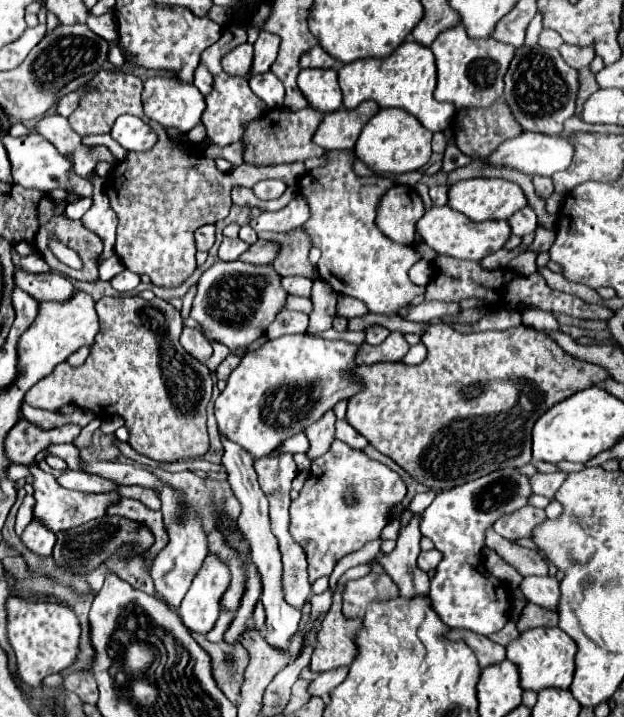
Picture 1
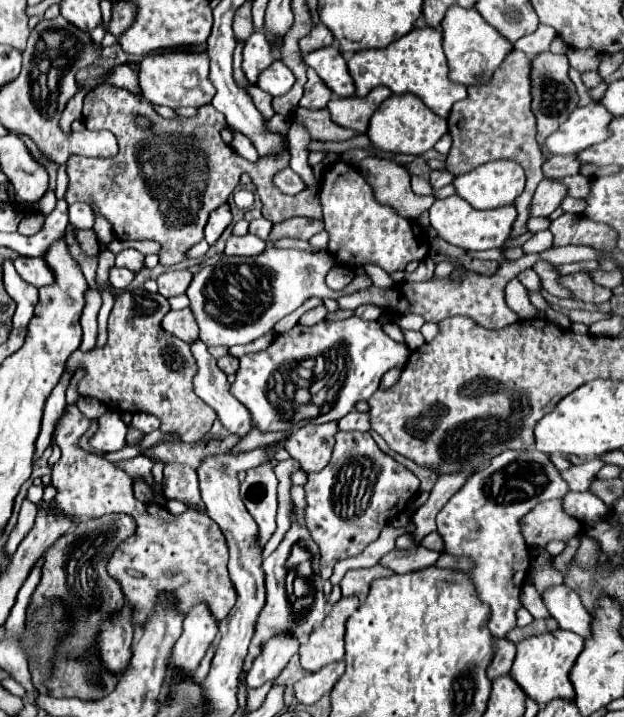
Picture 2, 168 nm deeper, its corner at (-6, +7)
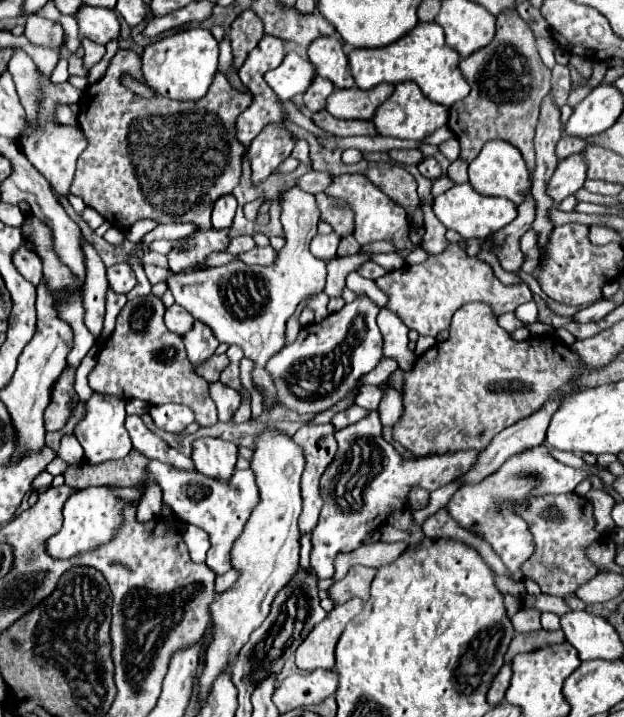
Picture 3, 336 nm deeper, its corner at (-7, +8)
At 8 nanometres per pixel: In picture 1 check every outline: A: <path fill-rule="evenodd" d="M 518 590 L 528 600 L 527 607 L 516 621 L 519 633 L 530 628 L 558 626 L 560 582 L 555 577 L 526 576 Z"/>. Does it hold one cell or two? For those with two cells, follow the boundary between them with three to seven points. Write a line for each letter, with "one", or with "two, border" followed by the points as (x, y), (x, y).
A: two, border (528, 603), (532, 602), (544, 608), (557, 611)

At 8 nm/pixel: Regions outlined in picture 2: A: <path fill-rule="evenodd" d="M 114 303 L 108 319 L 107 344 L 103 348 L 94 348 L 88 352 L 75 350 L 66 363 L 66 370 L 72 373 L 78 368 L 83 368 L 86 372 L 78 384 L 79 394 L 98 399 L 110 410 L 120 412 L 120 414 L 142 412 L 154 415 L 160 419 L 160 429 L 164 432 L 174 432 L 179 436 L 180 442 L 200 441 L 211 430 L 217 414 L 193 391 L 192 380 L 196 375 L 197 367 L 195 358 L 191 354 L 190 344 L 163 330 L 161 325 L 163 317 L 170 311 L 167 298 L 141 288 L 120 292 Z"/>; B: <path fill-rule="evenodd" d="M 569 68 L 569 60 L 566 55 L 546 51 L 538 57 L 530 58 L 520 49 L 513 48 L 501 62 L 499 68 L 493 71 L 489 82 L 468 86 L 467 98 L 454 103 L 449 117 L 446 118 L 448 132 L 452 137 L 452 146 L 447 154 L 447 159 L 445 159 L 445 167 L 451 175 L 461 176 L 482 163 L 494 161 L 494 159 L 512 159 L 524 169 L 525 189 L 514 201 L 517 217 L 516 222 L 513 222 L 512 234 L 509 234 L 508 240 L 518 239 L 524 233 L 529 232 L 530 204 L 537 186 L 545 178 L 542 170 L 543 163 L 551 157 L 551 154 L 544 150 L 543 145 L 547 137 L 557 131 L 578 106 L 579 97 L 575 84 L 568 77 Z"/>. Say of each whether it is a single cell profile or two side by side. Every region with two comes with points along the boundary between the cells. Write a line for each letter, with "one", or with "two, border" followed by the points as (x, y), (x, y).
A: one
B: two, border (532, 58), (529, 90), (531, 110), (535, 118), (535, 139), (546, 159)

